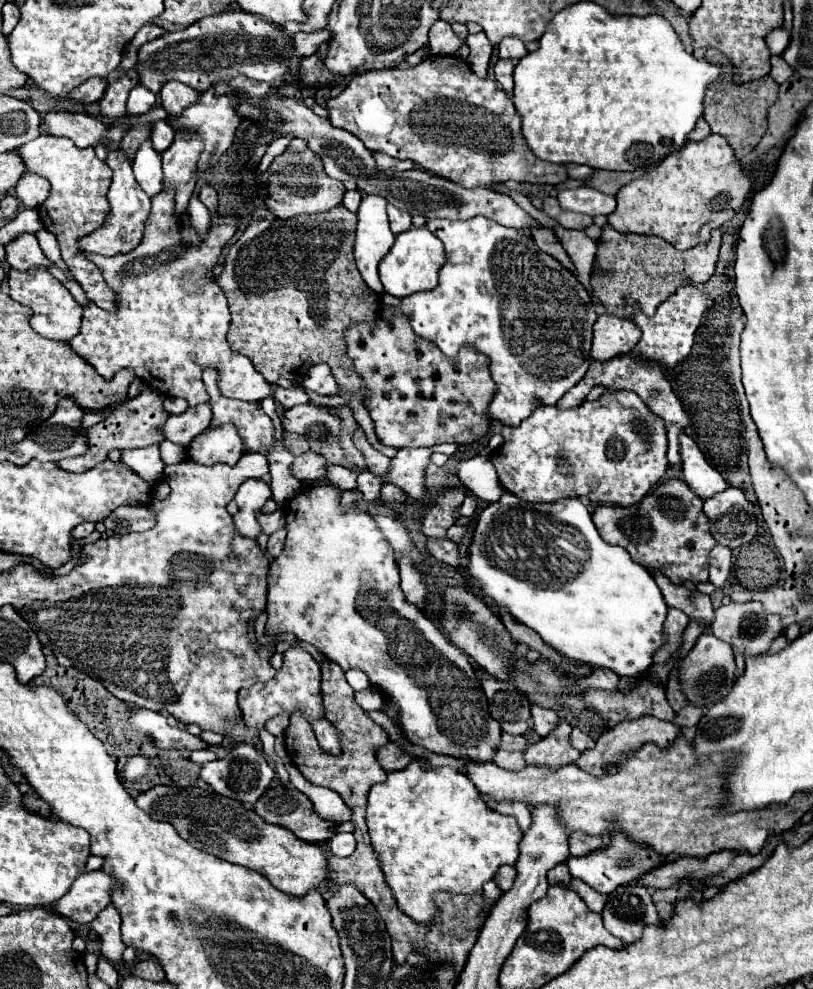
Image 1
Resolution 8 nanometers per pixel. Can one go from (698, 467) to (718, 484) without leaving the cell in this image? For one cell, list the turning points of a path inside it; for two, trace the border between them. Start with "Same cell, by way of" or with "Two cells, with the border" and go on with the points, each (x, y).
Same cell, by way of (706, 480)

